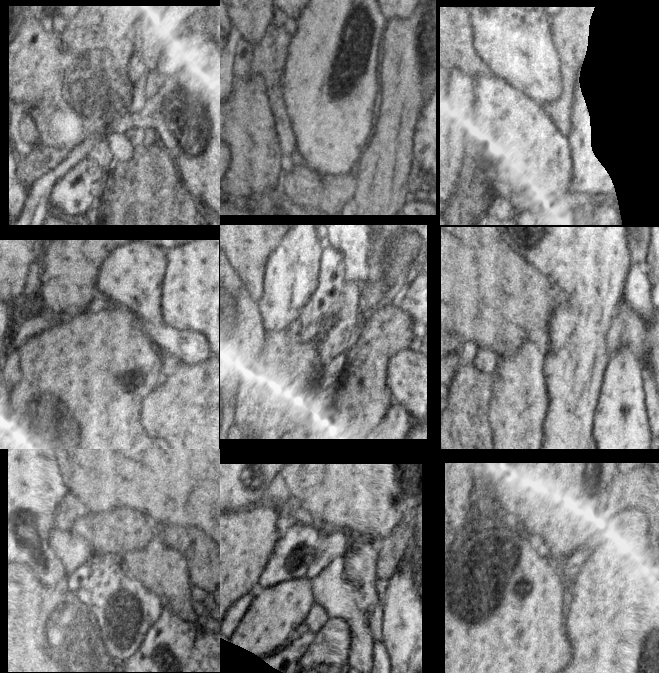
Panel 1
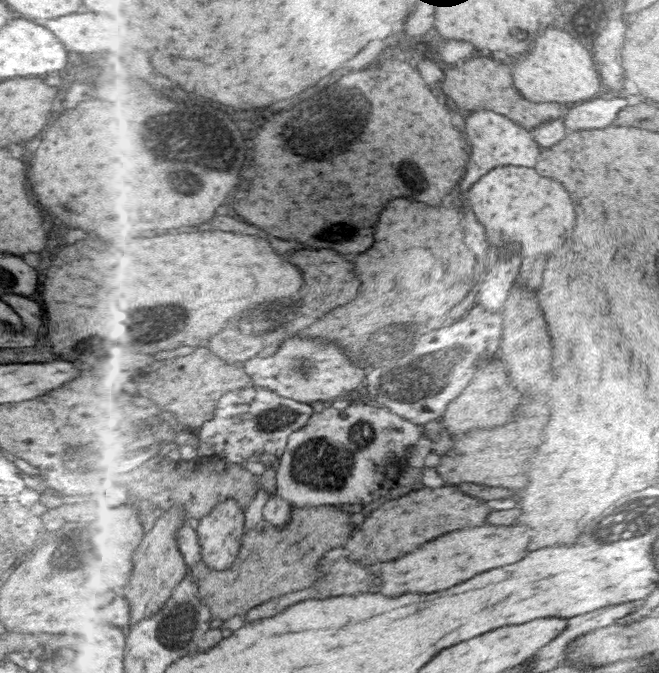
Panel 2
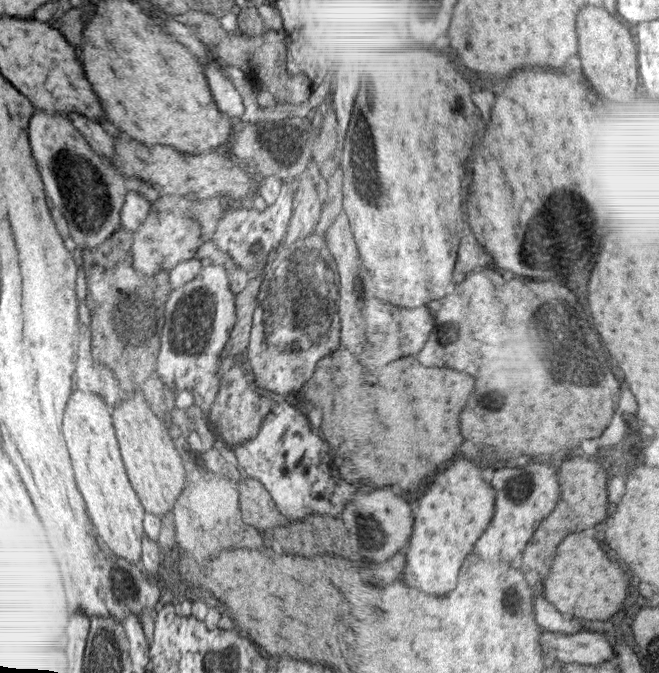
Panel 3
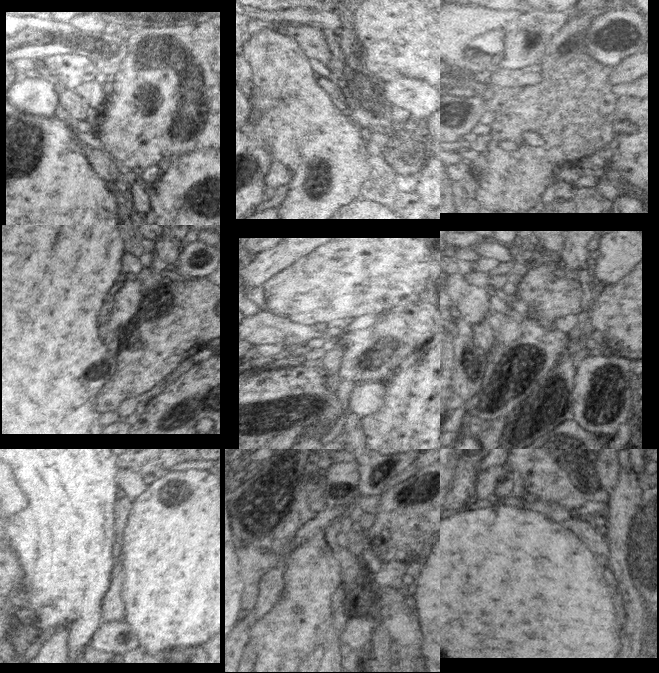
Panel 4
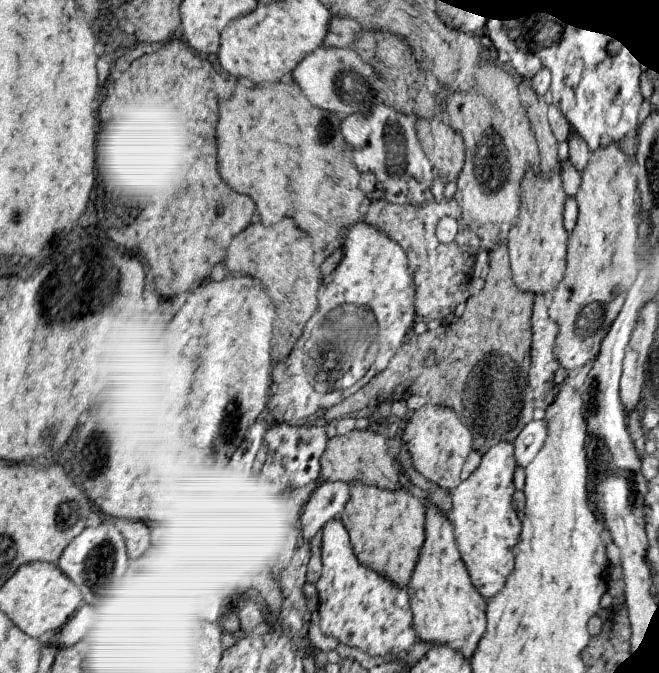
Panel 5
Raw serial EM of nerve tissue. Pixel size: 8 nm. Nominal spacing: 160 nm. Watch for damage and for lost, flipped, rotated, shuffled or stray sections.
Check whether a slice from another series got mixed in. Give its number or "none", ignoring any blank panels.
4

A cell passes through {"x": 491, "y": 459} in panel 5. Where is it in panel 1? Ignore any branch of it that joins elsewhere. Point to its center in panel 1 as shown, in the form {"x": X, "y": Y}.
{"x": 514, "y": 41}

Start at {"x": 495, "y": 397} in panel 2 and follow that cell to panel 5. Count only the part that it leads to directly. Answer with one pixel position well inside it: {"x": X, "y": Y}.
{"x": 445, "y": 149}

